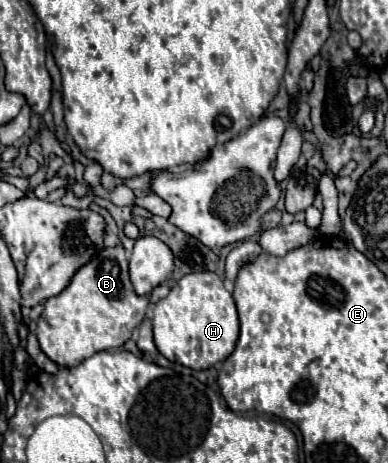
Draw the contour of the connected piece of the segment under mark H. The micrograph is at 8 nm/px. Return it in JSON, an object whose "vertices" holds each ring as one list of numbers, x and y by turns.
{"vertices":[[194,272,194,274,182,276,180,282,172,286,168,296,154,304,152,326,154,326,154,344,160,350,160,354,192,370,208,370,216,362,224,362,234,352,234,346,238,340,236,304,232,300,232,294,224,288,222,278,216,276,214,272]]}

